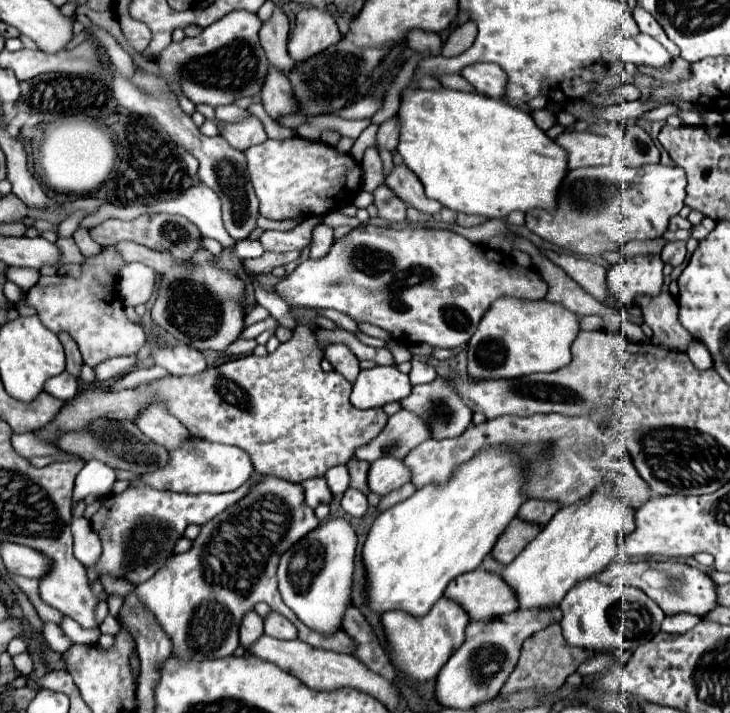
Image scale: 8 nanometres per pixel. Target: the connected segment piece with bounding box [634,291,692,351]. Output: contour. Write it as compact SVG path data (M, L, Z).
M662 291L656 297L638 297L634 305L642 311L644 323L654 331L652 343L666 349L688 349L692 335L680 327L680 321L676 319L676 299L668 291Z

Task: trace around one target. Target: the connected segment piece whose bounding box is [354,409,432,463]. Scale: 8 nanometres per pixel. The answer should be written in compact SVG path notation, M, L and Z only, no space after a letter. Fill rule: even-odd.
M400 409L396 415L390 417L384 431L376 439L372 439L368 445L356 449L354 455L356 459L368 461L368 463L386 455L404 459L414 447L428 441L430 437L432 435L430 435L428 423L422 417L418 417L416 413L408 409Z

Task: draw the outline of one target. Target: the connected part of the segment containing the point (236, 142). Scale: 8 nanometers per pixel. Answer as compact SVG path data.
M250 116L240 123L227 123L221 135L238 151L246 151L248 147L260 145L268 139L264 125L255 116Z

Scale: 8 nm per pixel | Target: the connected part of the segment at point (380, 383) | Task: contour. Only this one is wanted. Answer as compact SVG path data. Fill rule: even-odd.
M376 365L372 369L360 371L350 403L356 409L372 409L372 407L384 407L390 401L400 401L408 397L412 391L408 375L400 373L396 365Z

